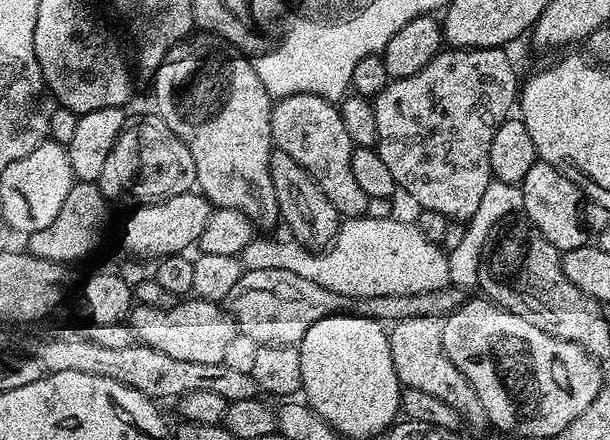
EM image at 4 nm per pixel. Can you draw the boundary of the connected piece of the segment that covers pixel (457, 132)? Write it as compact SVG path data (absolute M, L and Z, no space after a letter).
M510 47L478 48L468 52L439 52L421 70L421 74L413 74L413 78L401 80L396 84L387 84L382 96L377 101L377 115L379 118L379 157L385 162L388 177L416 204L416 209L424 212L433 212L443 219L449 226L466 227L473 220L481 202L483 192L486 190L489 177L487 174L487 151L489 150L489 137L493 130L497 130L497 122L508 115L511 104L511 95L515 92L515 68L517 69L517 56Z

